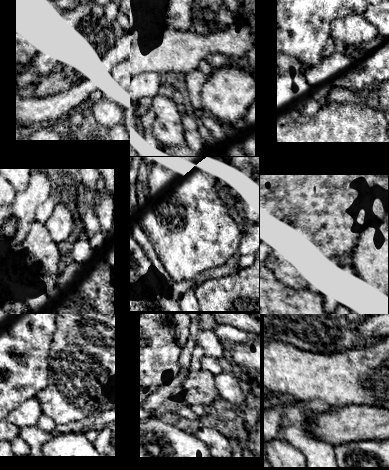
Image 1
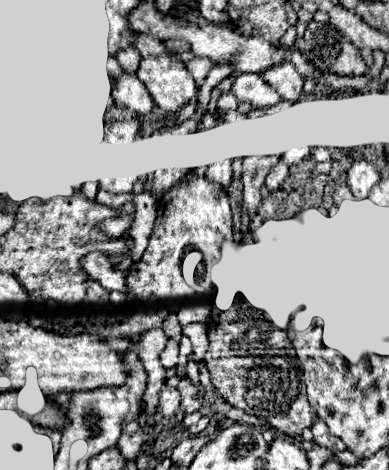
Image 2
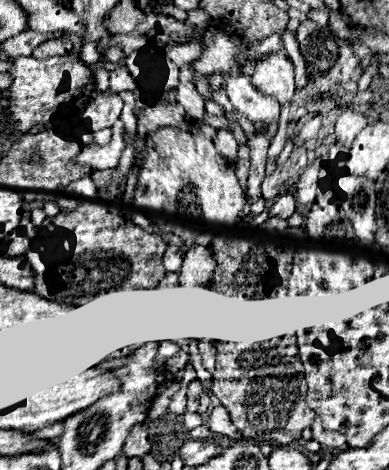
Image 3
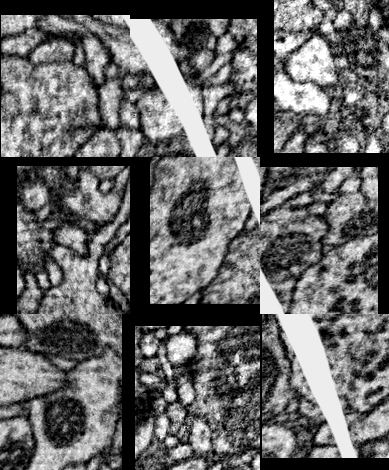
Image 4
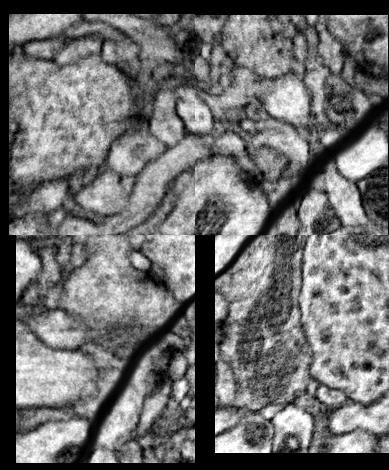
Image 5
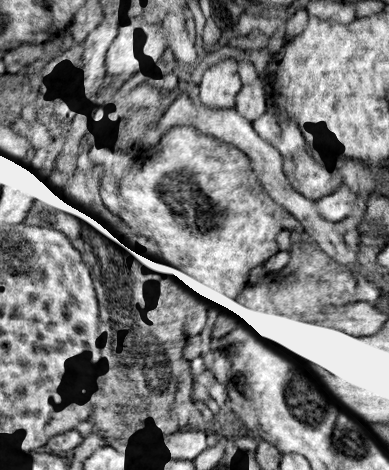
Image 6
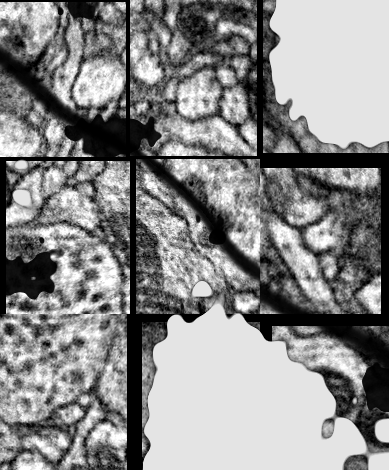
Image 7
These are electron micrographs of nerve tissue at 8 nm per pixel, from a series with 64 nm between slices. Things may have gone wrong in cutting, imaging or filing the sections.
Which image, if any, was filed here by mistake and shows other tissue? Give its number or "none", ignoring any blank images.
none

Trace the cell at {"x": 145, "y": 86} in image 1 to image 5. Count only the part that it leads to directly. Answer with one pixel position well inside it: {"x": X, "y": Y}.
{"x": 285, "y": 139}

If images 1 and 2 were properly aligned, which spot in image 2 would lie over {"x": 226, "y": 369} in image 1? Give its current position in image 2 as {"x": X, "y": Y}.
{"x": 161, "y": 383}

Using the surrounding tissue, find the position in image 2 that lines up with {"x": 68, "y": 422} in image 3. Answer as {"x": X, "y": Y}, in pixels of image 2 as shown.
{"x": 66, "y": 395}

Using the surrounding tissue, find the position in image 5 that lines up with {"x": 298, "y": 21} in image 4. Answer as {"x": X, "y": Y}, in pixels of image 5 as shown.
{"x": 272, "y": 66}

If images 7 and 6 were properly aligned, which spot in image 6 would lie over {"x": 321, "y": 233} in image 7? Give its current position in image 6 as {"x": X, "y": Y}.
{"x": 337, "y": 203}

